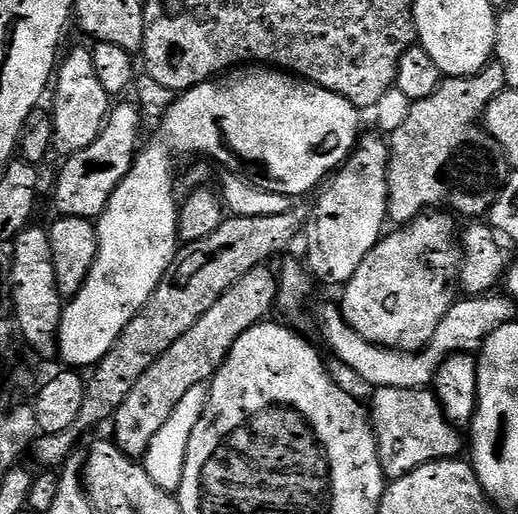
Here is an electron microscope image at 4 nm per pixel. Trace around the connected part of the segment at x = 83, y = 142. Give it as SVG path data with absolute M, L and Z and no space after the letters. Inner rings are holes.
M90 49L75 50L67 58L67 63L60 65L57 70L57 77L53 82L53 94L55 90L55 110L53 109L53 121L55 123L55 144L54 153L62 156L70 156L89 148L97 136L101 136L101 128L107 123L107 116L113 105L112 95L101 88L101 80L97 80L97 72L93 69Z

